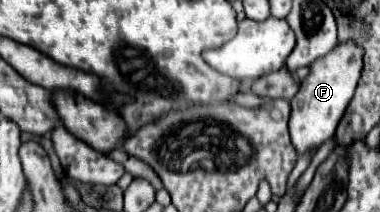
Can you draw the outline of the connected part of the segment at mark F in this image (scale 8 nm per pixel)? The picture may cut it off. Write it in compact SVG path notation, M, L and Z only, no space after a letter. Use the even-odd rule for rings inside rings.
M339 42L329 54L311 62L307 78L301 80L299 92L291 100L293 110L289 120L289 132L291 142L299 154L303 154L311 146L319 148L323 142L333 138L341 114L345 112L345 106L353 98L353 92L361 78L361 66L363 50L355 42Z

